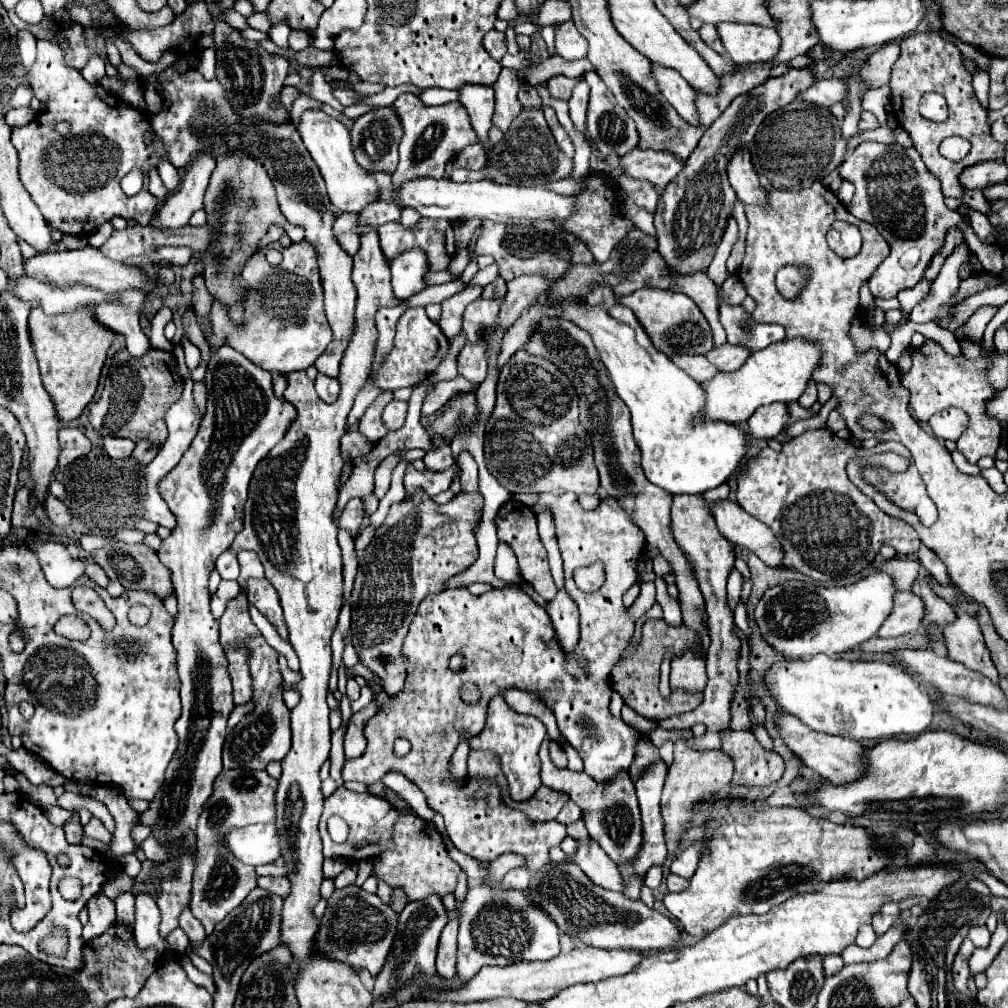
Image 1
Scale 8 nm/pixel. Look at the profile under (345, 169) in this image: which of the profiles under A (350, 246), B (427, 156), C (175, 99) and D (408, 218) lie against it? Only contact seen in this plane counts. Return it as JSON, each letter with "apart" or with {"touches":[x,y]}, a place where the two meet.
{"A":"apart","B":"apart","C":{"touches":[316,166]},"D":"apart"}

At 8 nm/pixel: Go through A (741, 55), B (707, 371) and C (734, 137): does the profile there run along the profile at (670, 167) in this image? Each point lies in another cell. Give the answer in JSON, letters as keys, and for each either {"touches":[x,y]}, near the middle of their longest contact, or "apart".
{"A":"apart","B":"apart","C":{"touches":[674,177]}}

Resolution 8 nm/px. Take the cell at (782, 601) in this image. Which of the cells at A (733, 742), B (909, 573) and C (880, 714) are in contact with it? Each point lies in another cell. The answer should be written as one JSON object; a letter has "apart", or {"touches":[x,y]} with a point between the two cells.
{"A":"apart","B":{"touches":[890,576]},"C":{"touches":[813,656]}}

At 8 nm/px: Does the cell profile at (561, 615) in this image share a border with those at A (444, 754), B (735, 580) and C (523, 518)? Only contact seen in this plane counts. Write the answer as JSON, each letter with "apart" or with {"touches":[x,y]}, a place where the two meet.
{"A":{"touches":[578,625]},"B":"apart","C":{"touches":[553,596]}}

